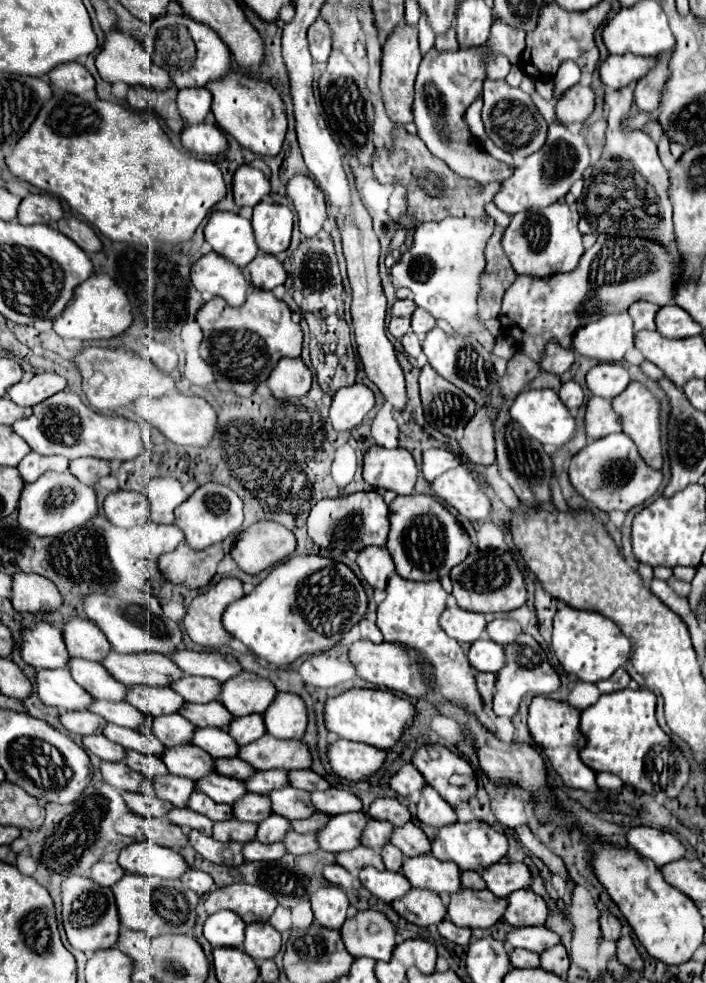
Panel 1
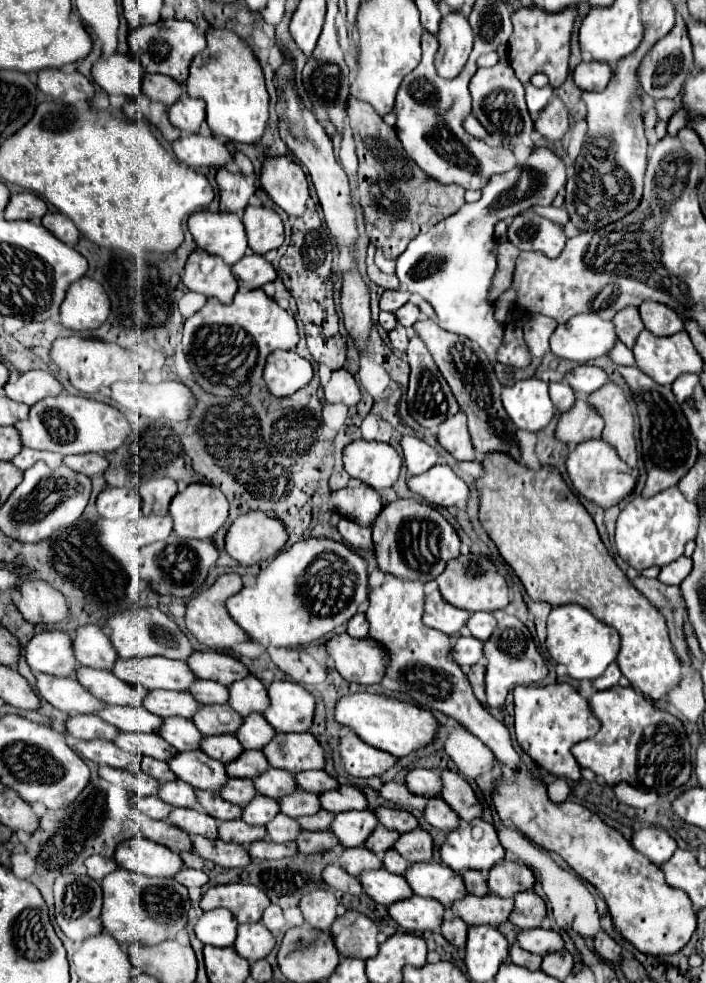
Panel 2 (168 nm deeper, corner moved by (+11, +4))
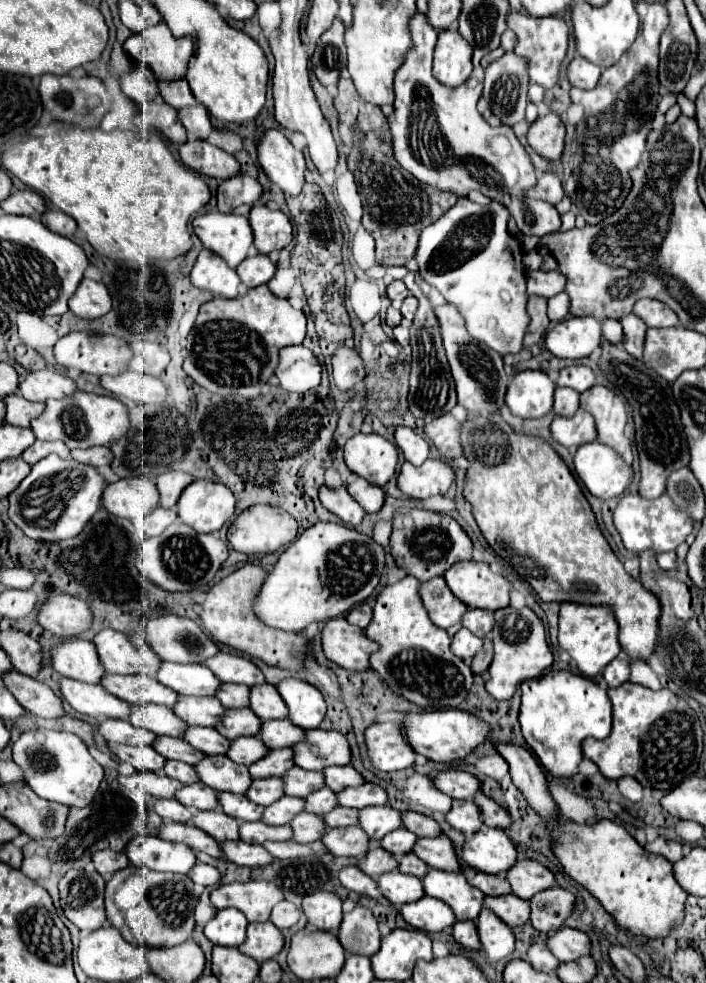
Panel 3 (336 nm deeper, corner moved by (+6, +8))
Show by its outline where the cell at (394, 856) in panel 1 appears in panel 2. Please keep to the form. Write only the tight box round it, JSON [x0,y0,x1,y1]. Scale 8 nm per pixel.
[383,849,407,875]

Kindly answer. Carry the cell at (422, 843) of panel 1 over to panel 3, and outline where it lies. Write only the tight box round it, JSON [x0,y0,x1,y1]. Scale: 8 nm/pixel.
[414,835,462,873]

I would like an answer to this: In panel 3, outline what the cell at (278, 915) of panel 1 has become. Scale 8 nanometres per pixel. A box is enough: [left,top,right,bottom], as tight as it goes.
[270,901,300,931]

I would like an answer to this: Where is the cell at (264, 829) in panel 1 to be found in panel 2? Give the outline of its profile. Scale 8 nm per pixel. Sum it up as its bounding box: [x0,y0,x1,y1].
[265,813,301,843]

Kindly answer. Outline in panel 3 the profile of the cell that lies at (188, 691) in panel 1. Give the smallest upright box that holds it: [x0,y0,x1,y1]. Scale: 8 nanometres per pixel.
[216,683,250,709]

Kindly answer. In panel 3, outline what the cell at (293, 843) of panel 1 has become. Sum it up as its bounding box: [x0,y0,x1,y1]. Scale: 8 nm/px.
[322,825,368,857]

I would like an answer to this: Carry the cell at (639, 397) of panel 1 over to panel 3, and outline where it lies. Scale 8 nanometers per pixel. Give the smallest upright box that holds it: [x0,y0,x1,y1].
[580,385,632,465]

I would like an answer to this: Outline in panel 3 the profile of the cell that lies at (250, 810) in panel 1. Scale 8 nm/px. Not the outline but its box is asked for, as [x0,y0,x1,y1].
[262,795,306,825]

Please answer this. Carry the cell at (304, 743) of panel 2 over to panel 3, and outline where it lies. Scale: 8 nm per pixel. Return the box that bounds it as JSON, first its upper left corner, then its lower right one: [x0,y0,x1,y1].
[292,729,350,771]

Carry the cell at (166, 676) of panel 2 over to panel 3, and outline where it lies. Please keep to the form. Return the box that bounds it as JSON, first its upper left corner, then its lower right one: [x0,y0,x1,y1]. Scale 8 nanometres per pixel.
[156,663,220,697]

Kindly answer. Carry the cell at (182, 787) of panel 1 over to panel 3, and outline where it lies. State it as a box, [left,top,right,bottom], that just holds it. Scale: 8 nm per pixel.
[176,783,218,811]

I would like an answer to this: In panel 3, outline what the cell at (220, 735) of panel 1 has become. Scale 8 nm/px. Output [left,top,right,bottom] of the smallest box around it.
[228,737,268,765]

